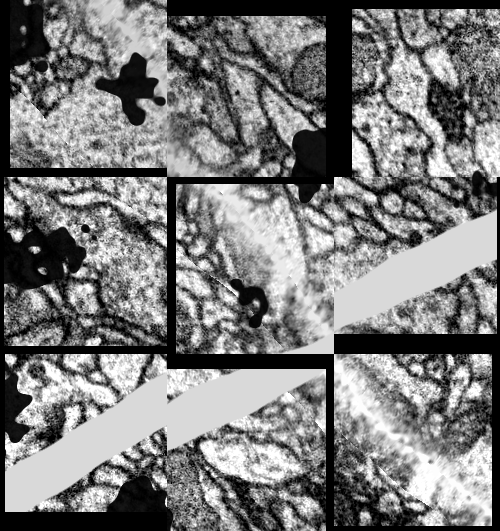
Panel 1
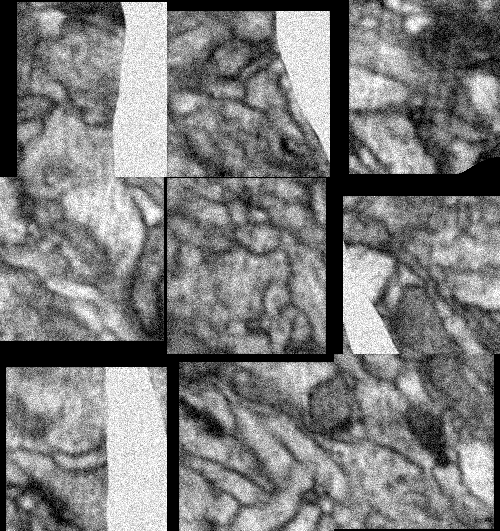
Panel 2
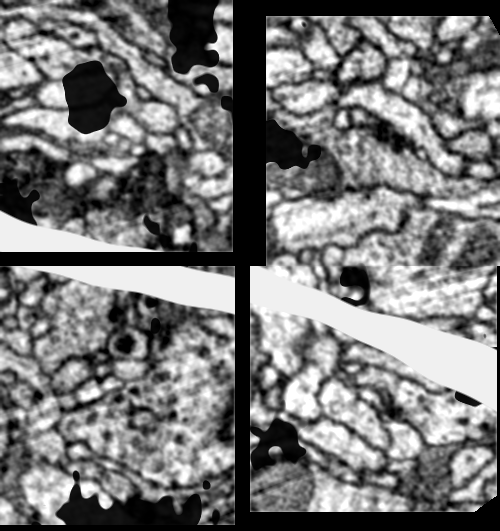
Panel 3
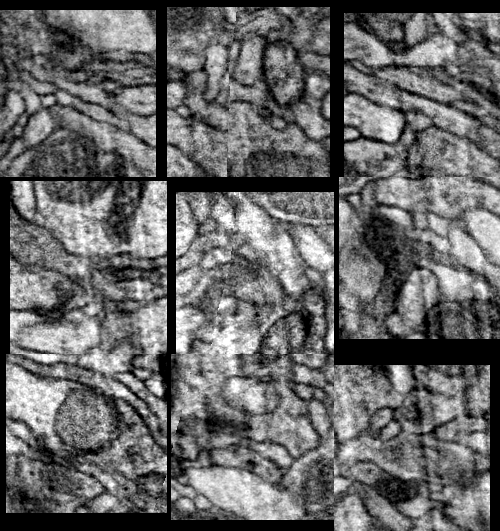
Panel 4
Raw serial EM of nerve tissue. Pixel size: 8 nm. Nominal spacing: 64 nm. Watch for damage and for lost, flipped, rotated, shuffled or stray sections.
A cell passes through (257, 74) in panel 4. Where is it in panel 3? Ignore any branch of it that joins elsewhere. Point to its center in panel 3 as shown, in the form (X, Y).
(397, 71)

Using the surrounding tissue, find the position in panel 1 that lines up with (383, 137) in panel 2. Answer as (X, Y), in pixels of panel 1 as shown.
(298, 520)

